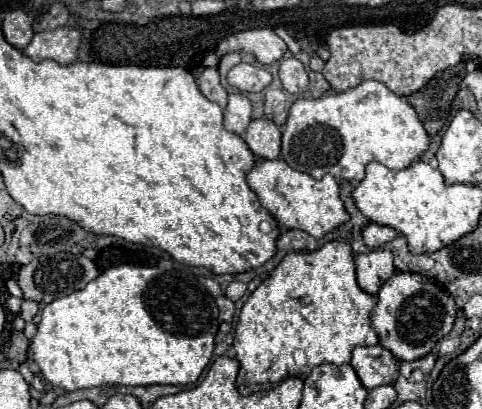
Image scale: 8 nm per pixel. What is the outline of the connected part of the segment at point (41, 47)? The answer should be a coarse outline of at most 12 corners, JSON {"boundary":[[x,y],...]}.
{"boundary":[[61,26],[35,34],[23,54],[33,62],[77,60],[81,32]]}

